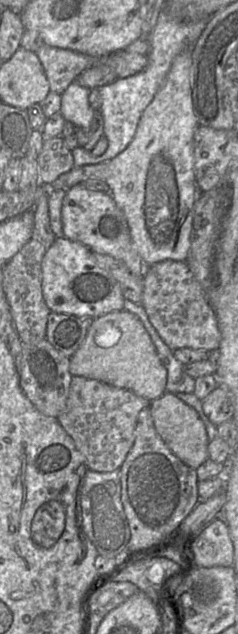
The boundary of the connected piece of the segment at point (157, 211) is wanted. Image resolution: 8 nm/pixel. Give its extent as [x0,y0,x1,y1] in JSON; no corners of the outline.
[50,50,200,266]

